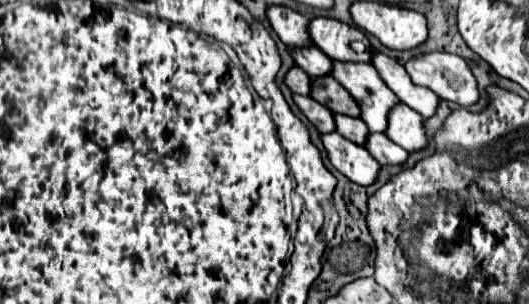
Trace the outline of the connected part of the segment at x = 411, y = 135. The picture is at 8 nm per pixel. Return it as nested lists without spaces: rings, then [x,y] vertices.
[[[405,103],[397,105],[389,113],[389,127],[385,131],[389,139],[393,139],[397,145],[405,147],[409,153],[425,149],[427,147],[427,129],[425,129],[425,119],[407,107]]]

